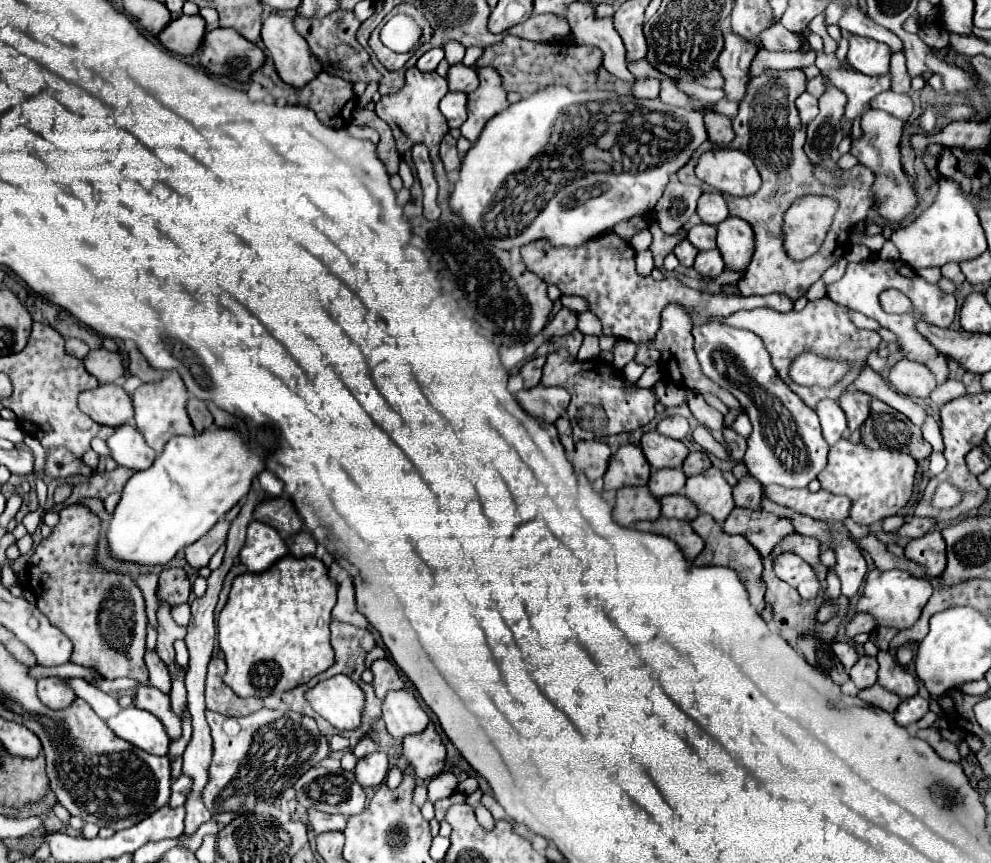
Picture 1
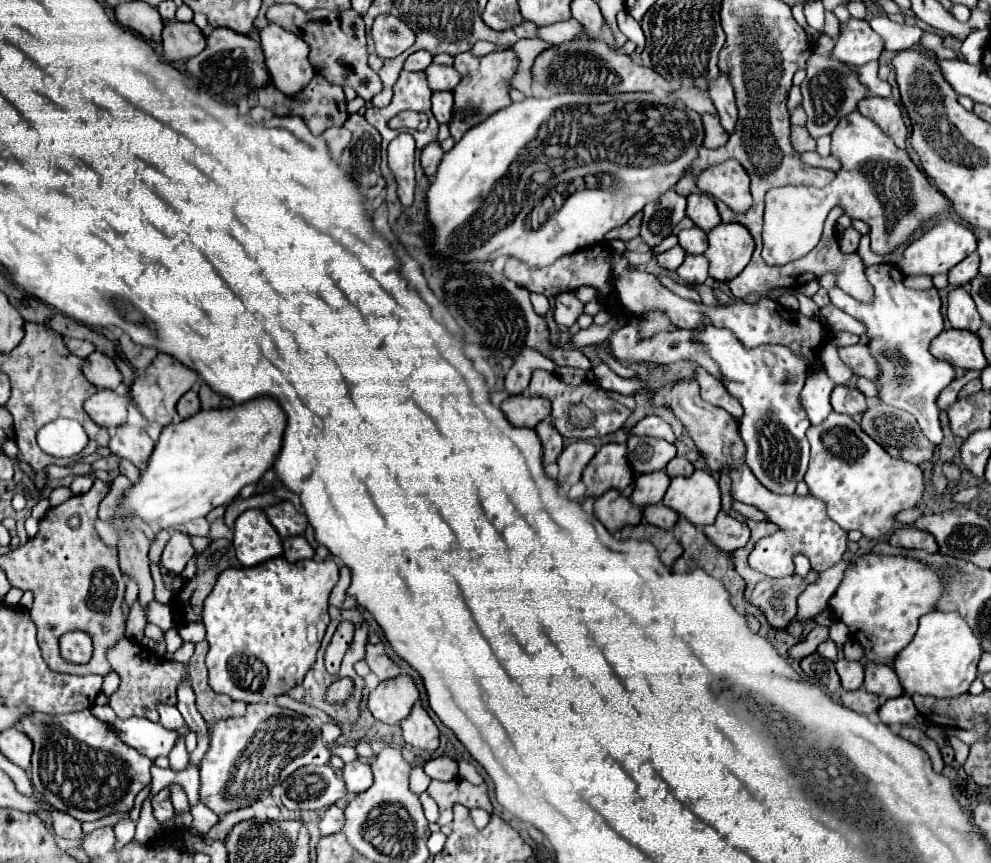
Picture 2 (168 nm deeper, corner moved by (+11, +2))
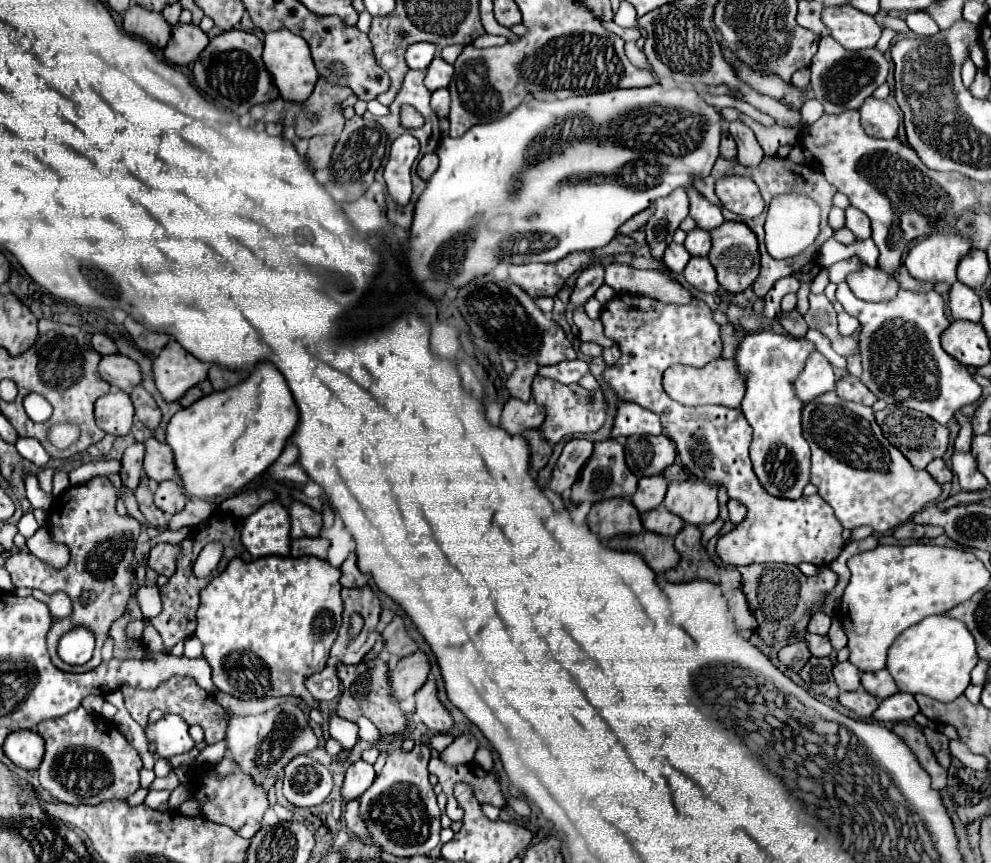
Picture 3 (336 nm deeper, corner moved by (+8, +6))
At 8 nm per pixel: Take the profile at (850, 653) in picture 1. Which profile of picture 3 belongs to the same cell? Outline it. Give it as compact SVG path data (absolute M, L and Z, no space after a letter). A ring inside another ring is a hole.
M807 633L805 635L805 641L809 643L809 649L811 649L811 653L815 657L829 657L831 651L833 651L831 641L825 635L811 635L811 633Z

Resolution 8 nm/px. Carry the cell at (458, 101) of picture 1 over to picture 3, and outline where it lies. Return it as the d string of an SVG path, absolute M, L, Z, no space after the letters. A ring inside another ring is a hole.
M439 89L431 95L431 107L437 113L437 117L447 117L449 115L449 91Z

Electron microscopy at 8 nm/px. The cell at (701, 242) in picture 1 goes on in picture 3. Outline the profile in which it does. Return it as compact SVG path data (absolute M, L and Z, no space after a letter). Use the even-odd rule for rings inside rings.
M699 227L691 229L687 233L687 239L685 239L685 249L691 255L701 255L701 257L707 255L709 249L711 249L711 235L709 235L709 231L699 229Z

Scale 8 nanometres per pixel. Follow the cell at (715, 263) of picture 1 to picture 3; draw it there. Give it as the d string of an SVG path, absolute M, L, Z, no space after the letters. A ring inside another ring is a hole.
M691 257L691 261L687 263L683 275L685 275L687 283L697 287L699 291L715 293L717 287L719 287L715 269L713 269L713 265L709 263L707 257Z

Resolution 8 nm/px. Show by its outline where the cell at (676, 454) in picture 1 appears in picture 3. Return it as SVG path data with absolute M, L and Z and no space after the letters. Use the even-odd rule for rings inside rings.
M631 435L625 445L625 461L637 477L659 475L677 457L677 449L667 435Z

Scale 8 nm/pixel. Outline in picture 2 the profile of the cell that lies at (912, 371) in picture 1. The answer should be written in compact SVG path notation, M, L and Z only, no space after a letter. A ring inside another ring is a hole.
M858 343L852 347L840 347L840 359L852 369L854 375L858 377L866 377L870 381L874 381L880 375L878 363L874 361L874 357L870 355L868 347Z

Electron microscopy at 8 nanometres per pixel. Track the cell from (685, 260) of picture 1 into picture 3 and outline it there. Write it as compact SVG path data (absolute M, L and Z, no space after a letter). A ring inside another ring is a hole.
M677 243L667 245L667 249L663 253L663 263L675 273L681 273L689 259L691 259L691 255L687 253L687 249L683 245L677 245Z

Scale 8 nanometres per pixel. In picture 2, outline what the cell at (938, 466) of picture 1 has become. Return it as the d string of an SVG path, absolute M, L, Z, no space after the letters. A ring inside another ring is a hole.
M896 265L868 267L868 281L874 285L876 291L876 299L872 303L854 301L838 287L830 291L830 299L832 303L842 303L842 309L858 309L858 319L866 325L870 337L868 349L880 365L880 379L876 379L880 401L912 413L918 419L924 435L934 445L940 445L944 435L940 427L940 409L936 405L936 399L956 379L956 371L950 363L936 359L928 351L930 341L944 331L944 319L940 313L942 301L938 289L908 289L904 285L904 273Z

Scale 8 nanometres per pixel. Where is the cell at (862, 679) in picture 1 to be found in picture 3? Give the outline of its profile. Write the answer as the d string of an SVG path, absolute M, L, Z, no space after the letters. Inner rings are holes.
M851 661L837 663L833 667L833 675L839 691L857 691L861 685L861 671Z

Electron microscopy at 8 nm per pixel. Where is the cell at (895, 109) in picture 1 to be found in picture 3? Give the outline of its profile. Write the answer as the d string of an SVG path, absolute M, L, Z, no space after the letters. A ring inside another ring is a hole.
M867 97L865 103L861 105L859 113L861 113L863 129L869 135L875 135L881 139L893 139L897 135L901 117L895 113L895 109L887 101Z

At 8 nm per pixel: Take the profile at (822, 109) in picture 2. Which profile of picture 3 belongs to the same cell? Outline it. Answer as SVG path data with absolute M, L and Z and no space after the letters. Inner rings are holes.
M827 35L819 41L819 51L813 57L811 91L813 91L813 97L823 105L825 115L835 115L835 113L843 113L849 109L859 109L863 105L863 101L881 83L885 83L887 71L889 71L889 63L879 51L863 49L859 53L851 53Z

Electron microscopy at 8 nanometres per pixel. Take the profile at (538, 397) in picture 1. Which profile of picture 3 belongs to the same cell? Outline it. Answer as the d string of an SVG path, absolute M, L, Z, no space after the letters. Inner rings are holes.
M511 397L501 413L501 427L511 433L523 433L525 429L539 429L545 421L545 407L537 405L533 399L531 401L521 401Z

